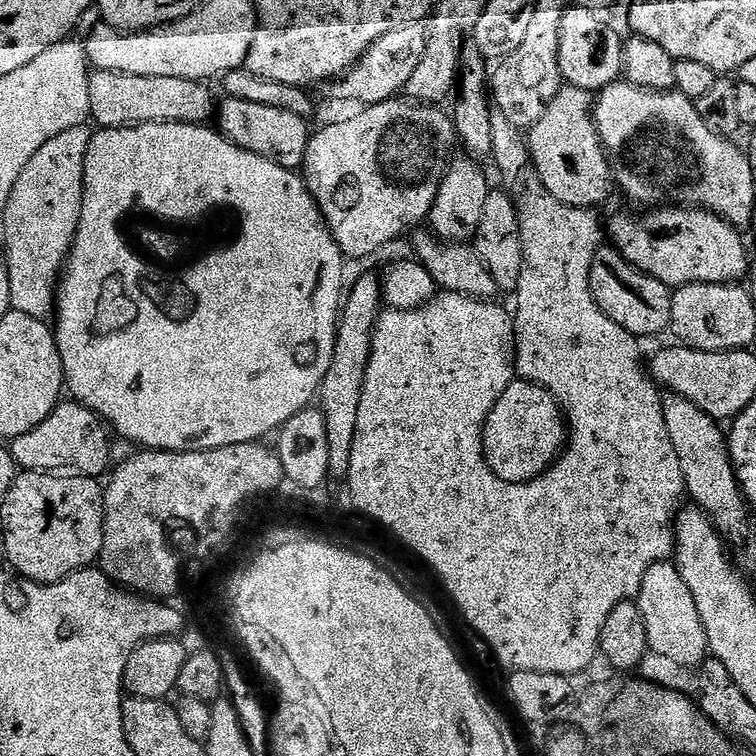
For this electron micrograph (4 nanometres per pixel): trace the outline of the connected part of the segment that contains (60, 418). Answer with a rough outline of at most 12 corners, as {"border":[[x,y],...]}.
{"border":[[61,402],[10,447],[25,472],[100,478],[105,421]]}

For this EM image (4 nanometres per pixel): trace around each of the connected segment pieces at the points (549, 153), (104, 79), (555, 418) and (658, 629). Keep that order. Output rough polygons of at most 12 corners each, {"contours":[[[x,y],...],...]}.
{"contours":[[[564,84],[527,129],[535,179],[599,209],[614,192],[594,96]],[[93,71],[105,128],[199,124],[218,100],[186,78]],[[519,378],[484,424],[484,457],[511,484],[566,447],[560,403]],[[675,563],[646,570],[638,603],[651,651],[695,669],[709,655]]]}

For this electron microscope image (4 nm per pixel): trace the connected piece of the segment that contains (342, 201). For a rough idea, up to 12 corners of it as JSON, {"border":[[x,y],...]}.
{"border":[[393,98],[312,132],[304,184],[364,260],[431,217],[458,148]]}

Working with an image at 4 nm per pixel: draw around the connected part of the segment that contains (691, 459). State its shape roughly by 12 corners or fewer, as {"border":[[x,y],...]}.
{"border":[[663,397],[691,503],[729,545],[750,543],[750,505],[725,429]]}

